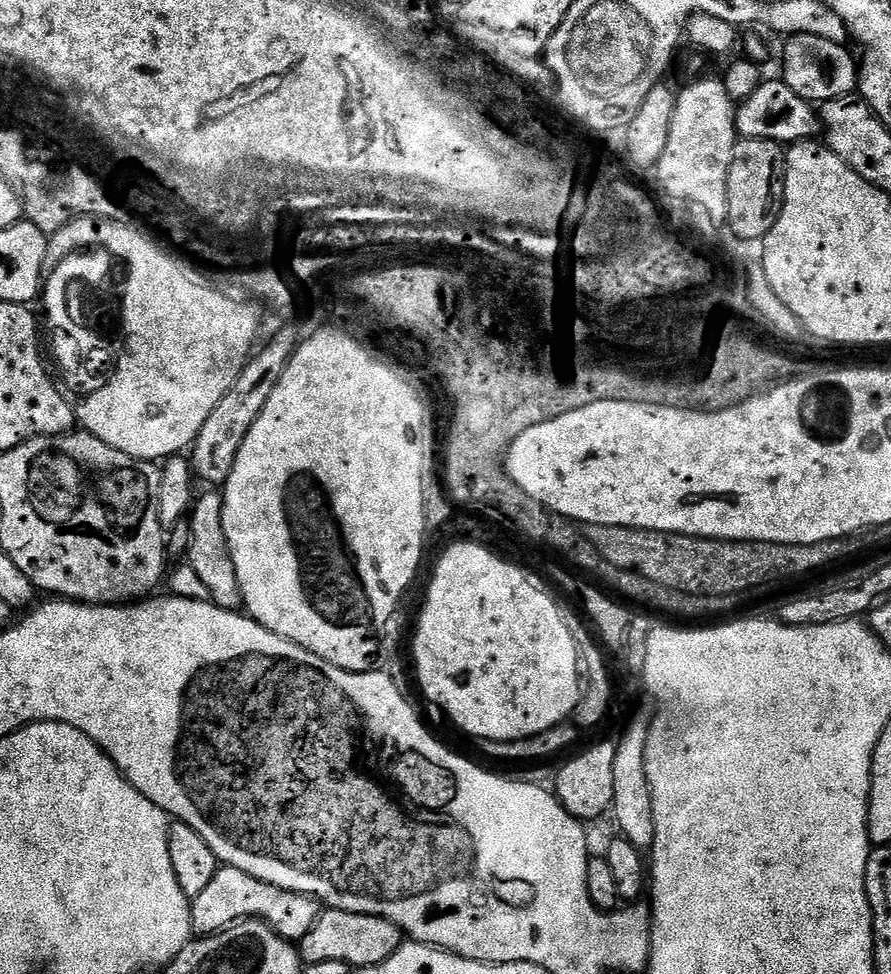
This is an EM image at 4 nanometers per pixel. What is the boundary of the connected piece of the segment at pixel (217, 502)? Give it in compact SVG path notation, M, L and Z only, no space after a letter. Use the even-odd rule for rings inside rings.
M204 490L195 497L190 509L188 526L188 551L186 562L198 574L208 591L208 600L220 608L239 609L244 603L238 586L238 570L234 570L234 558L230 554L230 546L226 542L226 530L222 526L222 510L224 497L219 491Z

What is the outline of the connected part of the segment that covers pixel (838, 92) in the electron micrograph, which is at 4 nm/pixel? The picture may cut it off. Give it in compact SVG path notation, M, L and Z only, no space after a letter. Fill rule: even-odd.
M794 36L784 48L784 72L782 78L794 94L809 102L823 102L848 98L858 88L858 64L852 61L849 50L843 44L826 42L826 38Z

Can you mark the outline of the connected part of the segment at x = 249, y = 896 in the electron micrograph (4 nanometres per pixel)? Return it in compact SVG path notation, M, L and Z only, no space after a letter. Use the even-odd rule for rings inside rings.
M227 866L217 867L214 879L207 884L206 890L202 890L202 894L198 894L198 898L190 903L190 922L197 937L213 936L242 920L262 920L283 940L298 942L306 938L306 934L310 934L322 911L320 901L313 900L311 896L270 886L258 878L250 878L250 874L242 870Z

